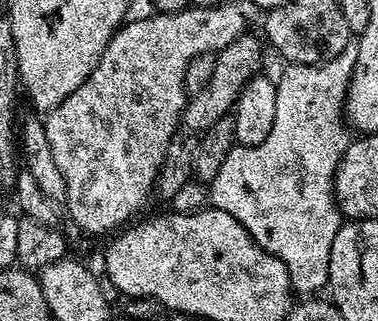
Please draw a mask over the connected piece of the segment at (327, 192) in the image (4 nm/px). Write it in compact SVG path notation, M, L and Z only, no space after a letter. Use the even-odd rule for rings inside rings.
M352 43L348 47L344 47L344 51L340 51L340 55L336 55L319 65L287 64L285 66L286 70L279 77L276 77L276 115L273 120L272 129L268 132L268 137L258 146L235 144L234 149L228 151L228 159L224 159L224 167L220 167L220 171L208 185L209 204L220 211L228 211L228 215L232 215L232 219L239 221L248 231L248 235L252 235L252 239L262 249L271 253L276 259L280 259L284 263L284 267L288 267L288 275L290 276L290 284L293 292L295 294L302 293L298 295L314 295L317 294L314 293L317 289L325 290L327 288L328 259L332 255L332 239L336 239L336 231L344 224L344 218L338 209L338 202L334 200L334 172L338 170L340 159L344 155L344 151L350 146L352 140L351 130L344 124L342 116L344 113L346 90L350 87L350 77L354 73L357 58L358 46Z

